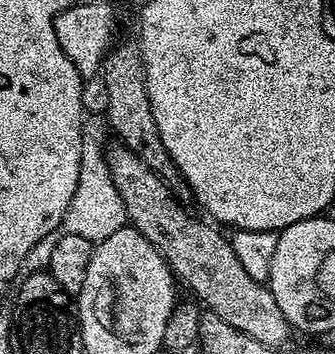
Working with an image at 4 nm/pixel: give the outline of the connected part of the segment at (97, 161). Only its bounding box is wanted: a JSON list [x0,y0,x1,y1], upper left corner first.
[64,117,128,243]

